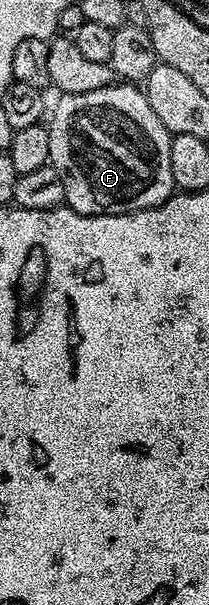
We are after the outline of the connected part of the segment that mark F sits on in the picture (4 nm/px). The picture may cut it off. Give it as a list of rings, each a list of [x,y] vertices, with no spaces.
[[[115,82],[104,86],[100,90],[88,90],[88,94],[63,95],[62,101],[58,105],[53,105],[52,115],[48,120],[50,130],[50,162],[60,174],[60,182],[64,182],[64,204],[65,207],[76,210],[76,214],[88,214],[89,216],[103,216],[104,214],[128,214],[136,210],[148,210],[149,208],[158,208],[164,201],[172,195],[175,195],[176,189],[174,179],[172,178],[172,165],[168,159],[168,150],[170,149],[170,138],[172,133],[156,118],[156,113],[152,111],[152,106],[148,106],[146,93],[141,87],[135,86],[129,82]]]

